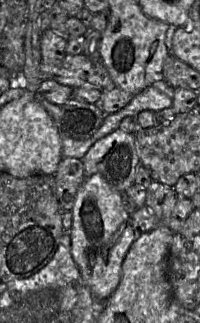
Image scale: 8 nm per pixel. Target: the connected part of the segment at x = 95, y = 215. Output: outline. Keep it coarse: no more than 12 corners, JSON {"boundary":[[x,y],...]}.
{"boundary":[[84,179],[72,257],[94,296],[119,285],[137,237],[121,193]]}

